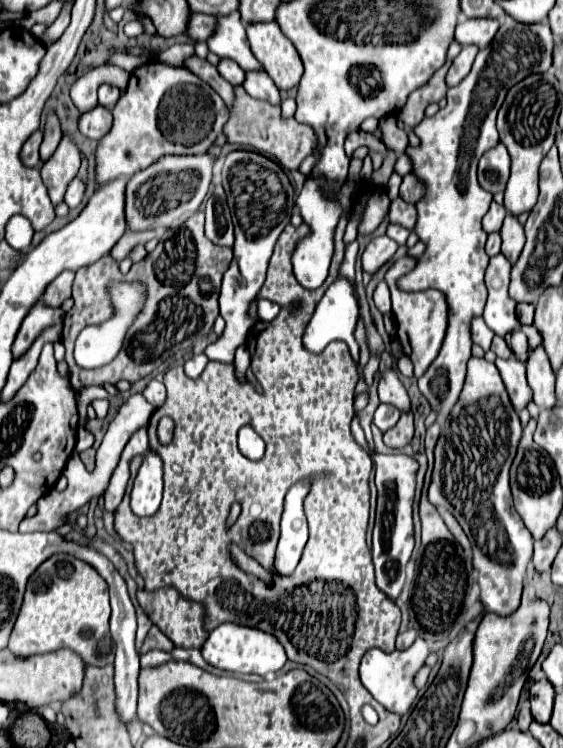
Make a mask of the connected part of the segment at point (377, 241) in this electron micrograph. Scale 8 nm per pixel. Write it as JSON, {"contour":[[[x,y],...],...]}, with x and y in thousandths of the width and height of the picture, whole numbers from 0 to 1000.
{"contour":[[[689,316],[661,318],[661,324],[650,329],[650,334],[643,340],[647,364],[668,366],[689,348],[696,348],[703,334],[707,334],[707,326],[696,318],[689,318]]]}

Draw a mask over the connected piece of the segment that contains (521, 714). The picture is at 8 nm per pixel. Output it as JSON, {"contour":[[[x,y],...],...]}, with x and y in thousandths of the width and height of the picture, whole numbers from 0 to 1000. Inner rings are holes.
{"contour":[[[927,933],[924,944],[920,944],[920,973],[934,979],[945,963],[948,963],[948,960],[945,960],[945,955],[941,955],[941,941],[938,941],[934,933]]]}

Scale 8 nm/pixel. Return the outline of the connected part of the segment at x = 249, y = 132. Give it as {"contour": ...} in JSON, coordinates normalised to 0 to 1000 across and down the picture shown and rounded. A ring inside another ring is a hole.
{"contour":[[[419,115],[416,120],[419,120],[419,136],[409,150],[405,168],[398,171],[405,190],[476,206],[480,211],[497,217],[497,222],[504,222],[512,227],[529,227],[536,214],[544,209],[551,209],[565,193],[561,176],[551,168],[526,163],[522,158],[504,160],[497,155],[497,144],[490,144],[476,136],[455,136],[451,131],[440,131],[440,126],[433,123],[430,115]]]}

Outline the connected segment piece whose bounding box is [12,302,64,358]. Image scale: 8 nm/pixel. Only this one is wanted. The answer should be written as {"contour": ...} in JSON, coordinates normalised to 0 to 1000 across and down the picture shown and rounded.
{"contour":[[[67,404],[57,417],[50,417],[50,425],[43,425],[36,441],[32,441],[32,449],[25,455],[25,463],[21,463],[21,473],[25,479],[36,479],[50,471],[50,465],[60,460],[60,455],[89,436],[103,436],[110,433],[110,425],[114,425],[114,417],[107,412],[92,414],[85,409],[78,409],[75,404]]]}

